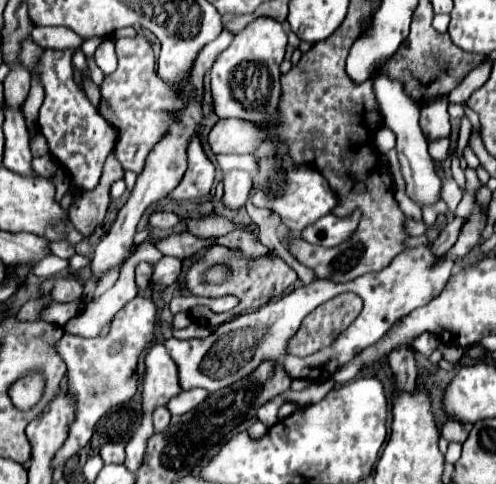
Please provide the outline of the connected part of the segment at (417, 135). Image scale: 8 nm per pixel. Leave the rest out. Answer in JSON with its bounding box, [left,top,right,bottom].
[371,70,441,206]

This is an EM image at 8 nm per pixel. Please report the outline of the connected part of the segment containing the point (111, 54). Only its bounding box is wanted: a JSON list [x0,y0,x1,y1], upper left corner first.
[94,40,117,74]

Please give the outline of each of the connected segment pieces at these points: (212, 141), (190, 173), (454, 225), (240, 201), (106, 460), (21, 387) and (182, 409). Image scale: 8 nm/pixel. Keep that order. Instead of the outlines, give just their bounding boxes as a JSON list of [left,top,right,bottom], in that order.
[[207,120,261,154],[169,136,215,200],[431,218,463,256],[223,170,251,210],[101,442,125,464],[9,372,45,410],[167,388,209,414]]

